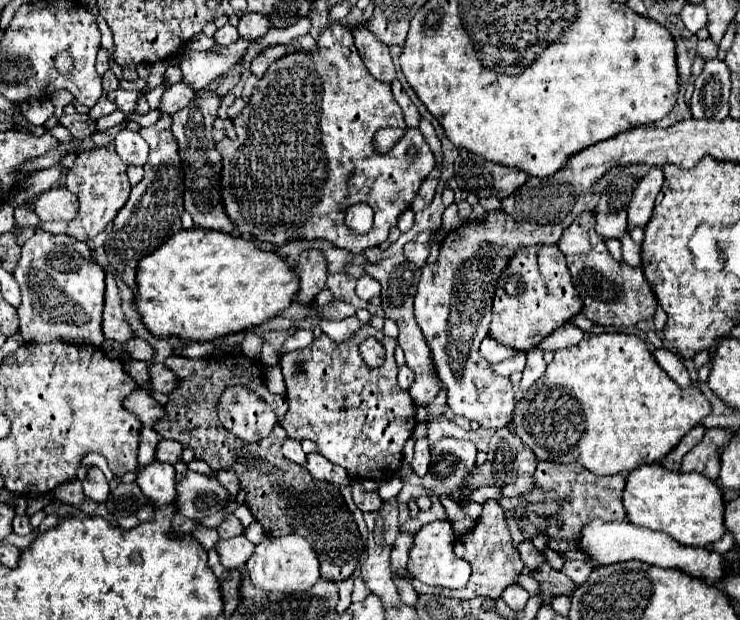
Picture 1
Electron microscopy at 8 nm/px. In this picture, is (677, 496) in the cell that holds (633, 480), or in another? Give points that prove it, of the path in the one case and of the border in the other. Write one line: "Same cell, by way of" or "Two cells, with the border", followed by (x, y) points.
Same cell, by way of (656, 491)

